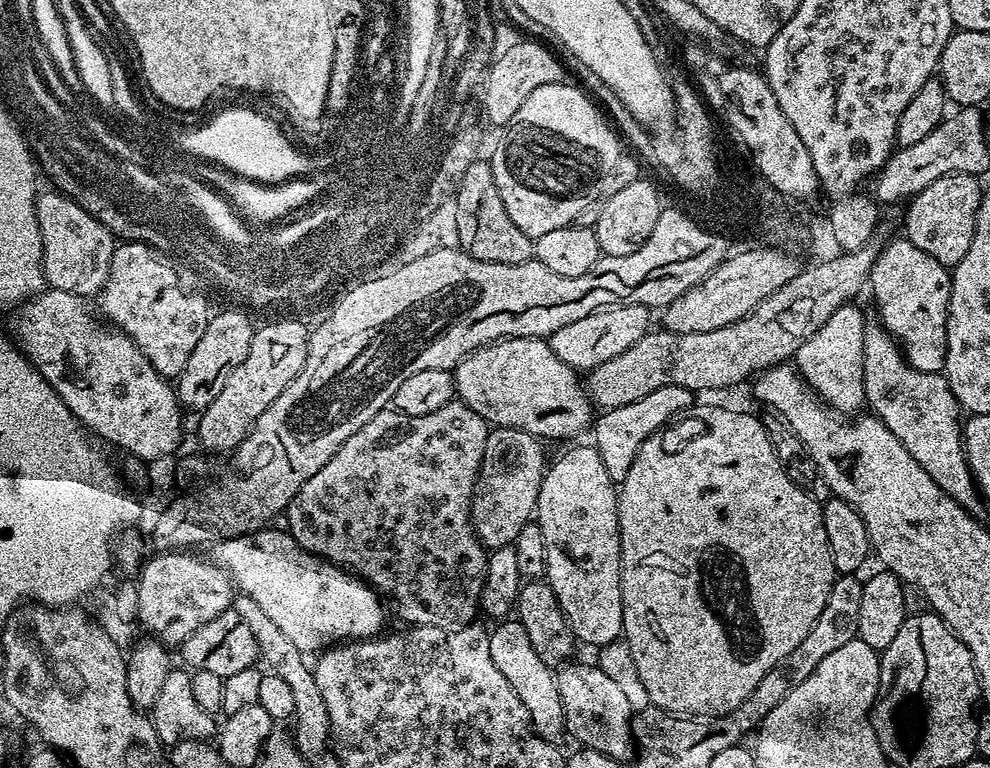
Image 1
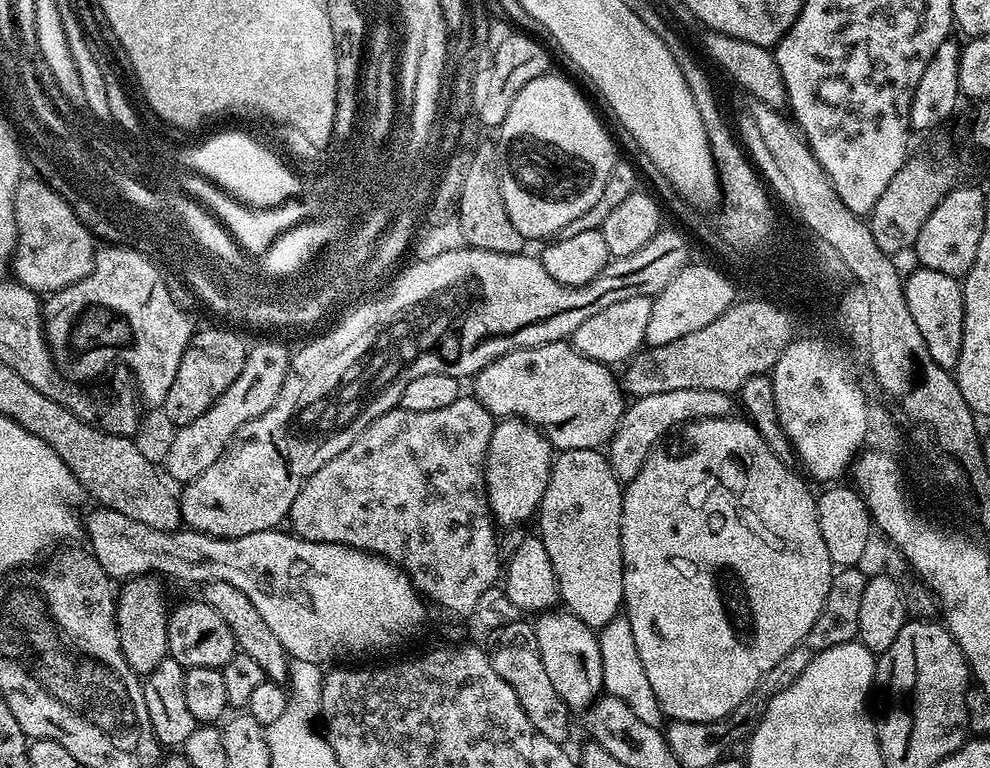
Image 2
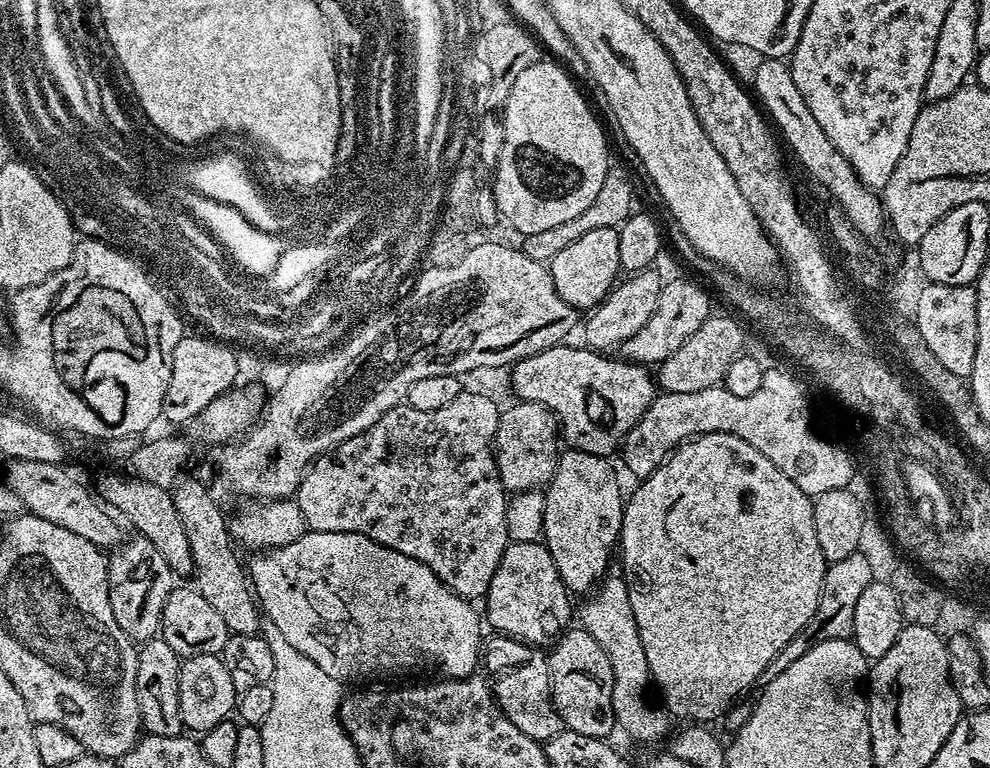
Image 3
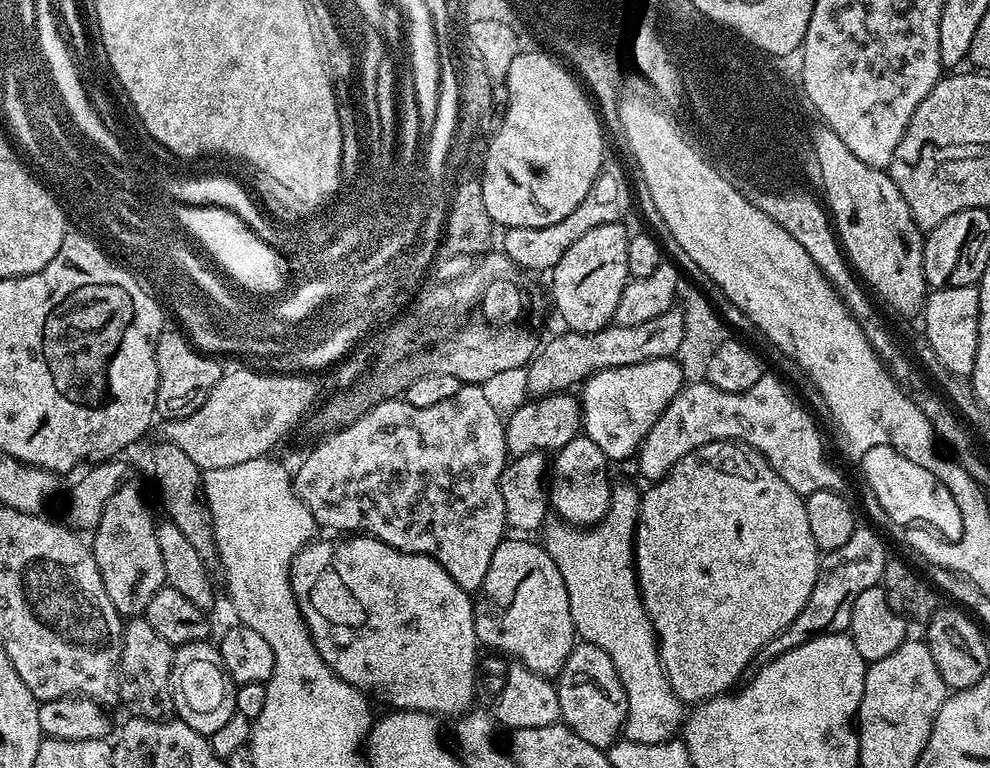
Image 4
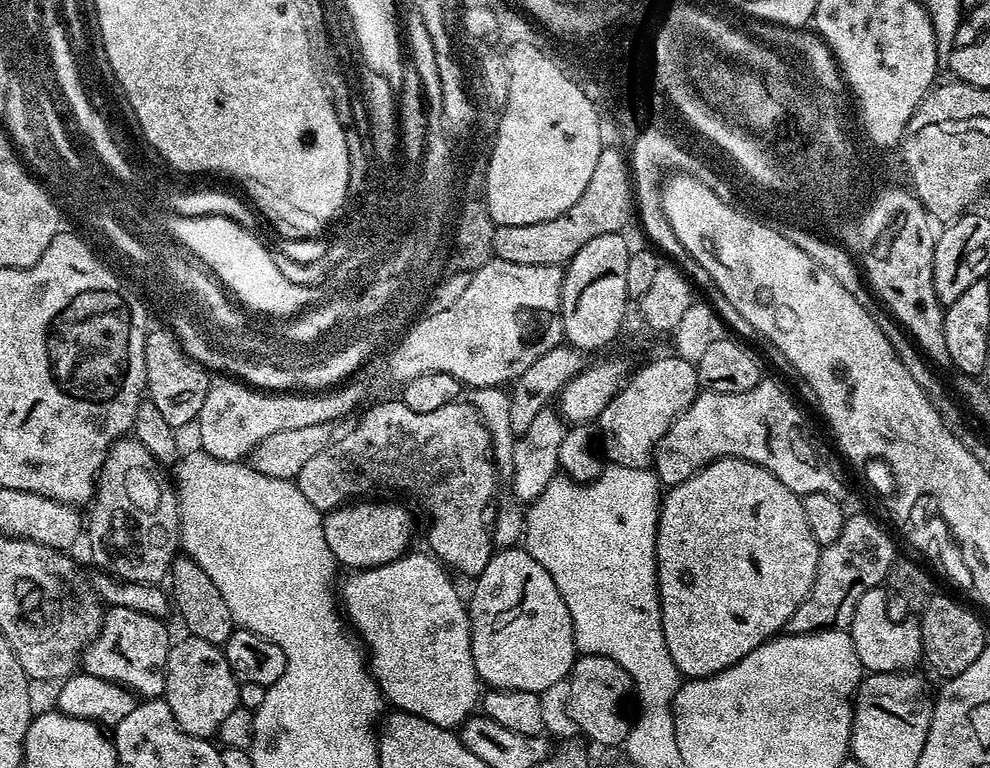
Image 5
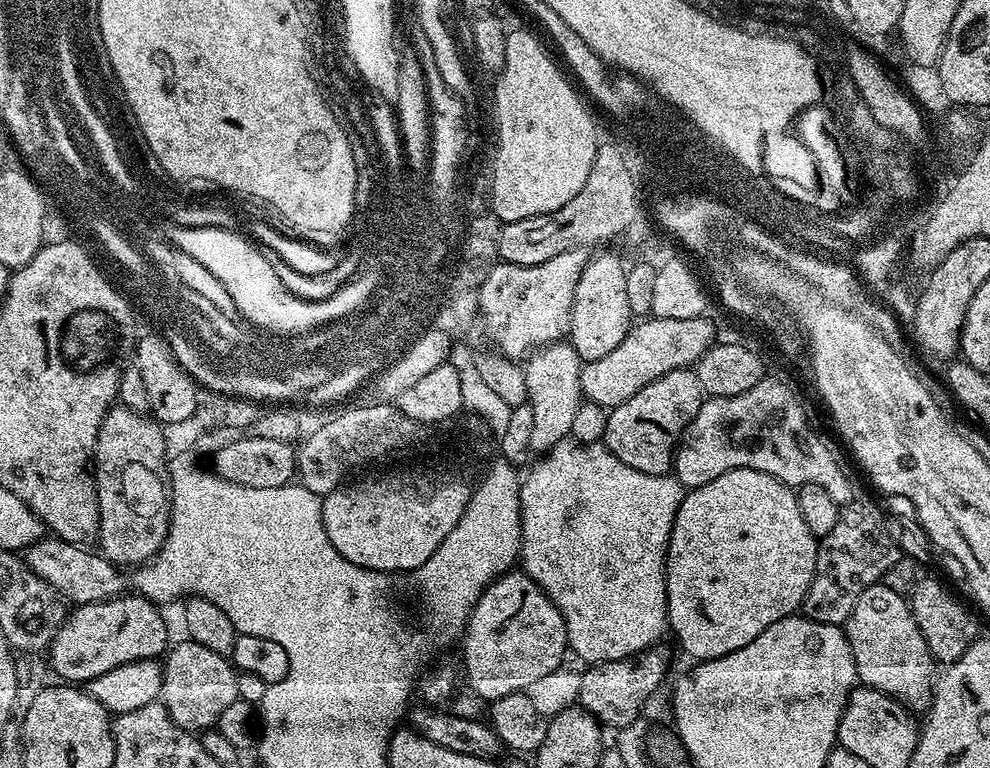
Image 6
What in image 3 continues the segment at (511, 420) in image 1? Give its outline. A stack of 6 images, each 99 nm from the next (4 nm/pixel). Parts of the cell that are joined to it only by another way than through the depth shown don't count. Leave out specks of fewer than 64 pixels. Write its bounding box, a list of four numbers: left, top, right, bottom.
[511,342,658,458]

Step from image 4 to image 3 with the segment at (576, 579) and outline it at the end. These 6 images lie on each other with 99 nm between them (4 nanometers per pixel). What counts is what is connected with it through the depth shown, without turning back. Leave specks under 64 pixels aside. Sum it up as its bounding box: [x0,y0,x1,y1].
[578,575,673,740]

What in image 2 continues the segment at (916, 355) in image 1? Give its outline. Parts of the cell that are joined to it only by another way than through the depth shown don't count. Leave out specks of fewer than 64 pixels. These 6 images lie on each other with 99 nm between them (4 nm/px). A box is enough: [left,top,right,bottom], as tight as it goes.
[903,267,964,369]

